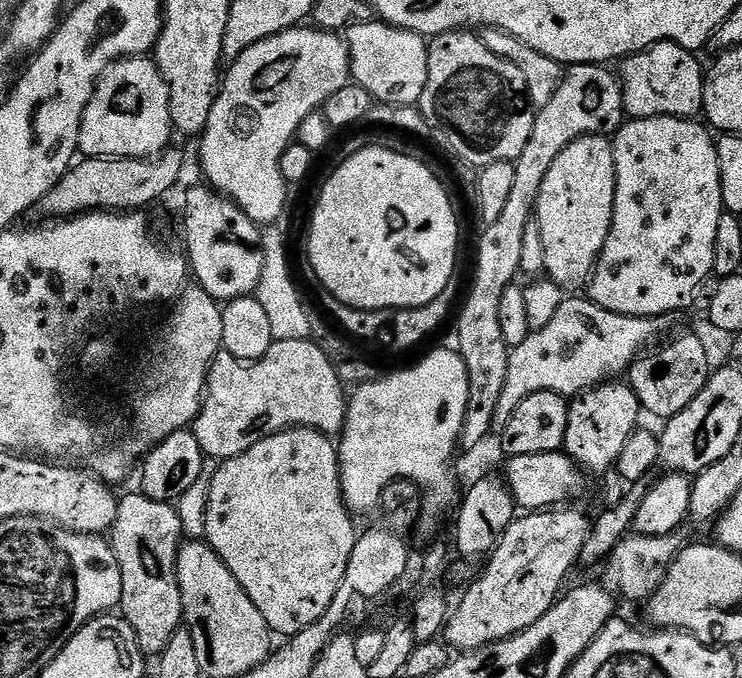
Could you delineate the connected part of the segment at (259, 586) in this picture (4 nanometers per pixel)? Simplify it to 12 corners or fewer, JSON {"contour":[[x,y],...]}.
{"contour":[[333,437],[211,473],[204,540],[277,637],[334,602],[358,528]]}

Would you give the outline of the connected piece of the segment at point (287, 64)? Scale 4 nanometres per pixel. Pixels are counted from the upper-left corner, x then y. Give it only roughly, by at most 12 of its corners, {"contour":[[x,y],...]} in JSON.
{"contour":[[288,28],[223,73],[203,179],[257,226],[282,154],[349,87],[337,33]]}

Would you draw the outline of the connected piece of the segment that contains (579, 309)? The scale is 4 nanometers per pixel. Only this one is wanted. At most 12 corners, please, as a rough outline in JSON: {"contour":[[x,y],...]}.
{"contour":[[564,298],[509,351],[494,429],[530,394],[623,377],[666,316]]}

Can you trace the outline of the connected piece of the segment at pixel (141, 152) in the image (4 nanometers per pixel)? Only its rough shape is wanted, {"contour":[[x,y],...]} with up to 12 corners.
{"contour":[[152,58],[117,60],[84,111],[79,151],[143,160],[174,136]]}

